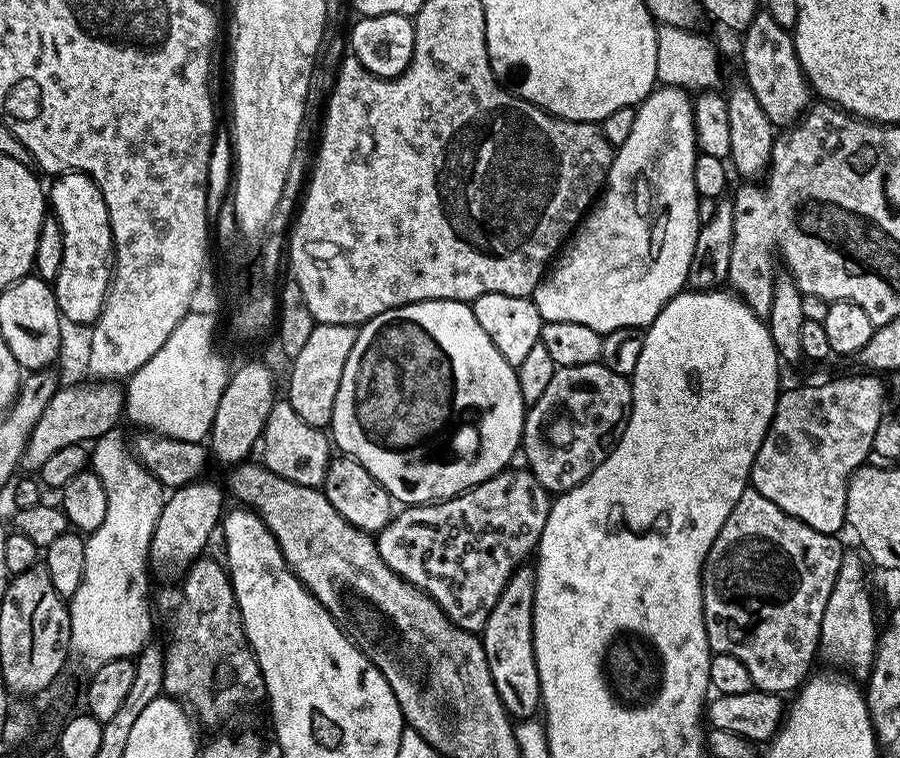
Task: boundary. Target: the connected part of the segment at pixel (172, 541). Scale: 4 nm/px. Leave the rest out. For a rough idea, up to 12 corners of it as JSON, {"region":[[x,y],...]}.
{"region":[[201,478],[165,499],[150,564],[179,577],[205,551],[225,511]]}

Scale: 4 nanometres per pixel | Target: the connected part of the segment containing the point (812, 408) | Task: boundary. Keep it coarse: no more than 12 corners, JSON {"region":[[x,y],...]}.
{"region":[[879,375],[781,391],[751,487],[819,532],[877,443]]}

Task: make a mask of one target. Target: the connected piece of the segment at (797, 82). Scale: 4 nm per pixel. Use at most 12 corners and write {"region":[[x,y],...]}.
{"region":[[767,10],[742,33],[743,83],[780,130],[810,107],[796,41]]}

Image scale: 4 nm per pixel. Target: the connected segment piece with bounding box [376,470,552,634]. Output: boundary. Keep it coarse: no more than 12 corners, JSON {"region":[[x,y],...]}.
{"region":[[505,470],[397,511],[382,562],[467,632],[552,509]]}

